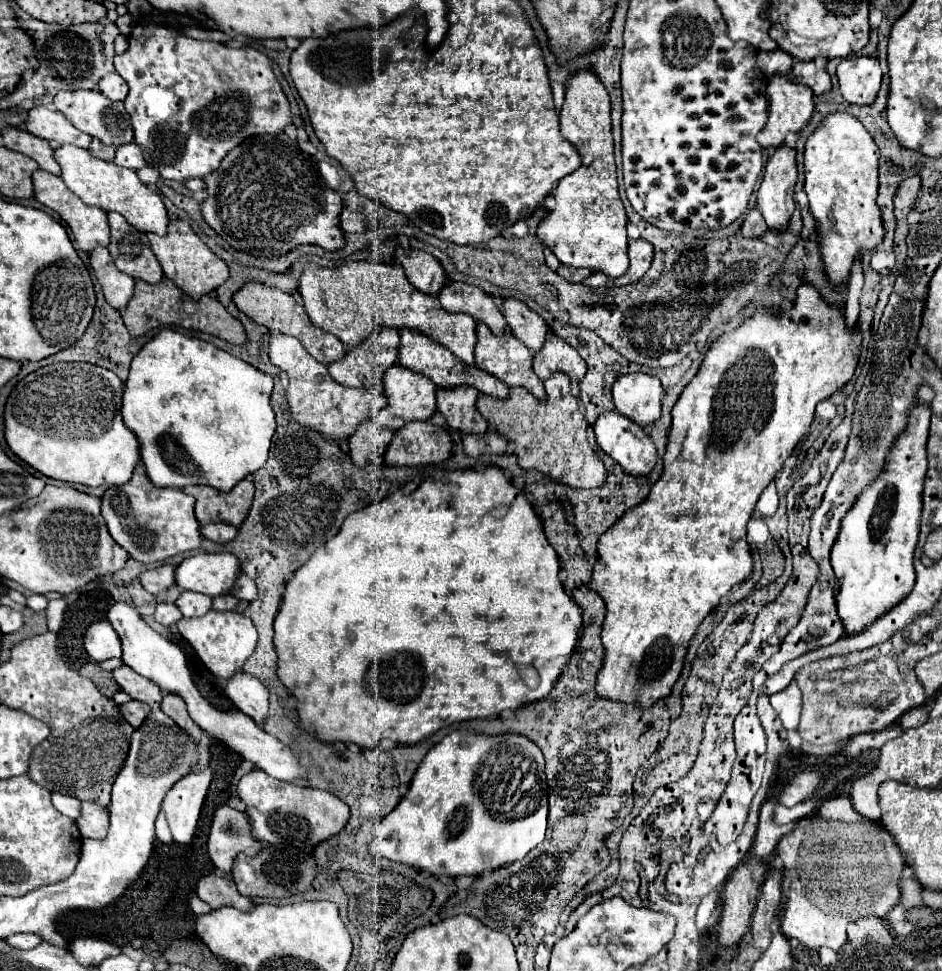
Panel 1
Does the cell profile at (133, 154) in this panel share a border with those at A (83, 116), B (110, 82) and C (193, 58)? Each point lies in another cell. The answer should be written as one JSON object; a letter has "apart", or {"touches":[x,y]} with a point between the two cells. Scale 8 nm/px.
{"A":{"touches":[125,142]},"B":"apart","C":{"touches":[141,151]}}

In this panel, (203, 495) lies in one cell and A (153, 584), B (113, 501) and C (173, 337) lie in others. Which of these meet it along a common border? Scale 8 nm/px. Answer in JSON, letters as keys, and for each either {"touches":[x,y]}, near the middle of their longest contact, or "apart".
{"A":"apart","B":{"touches":[194,505]},"C":{"touches":[217,488]}}

